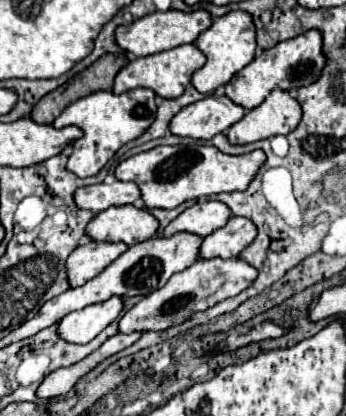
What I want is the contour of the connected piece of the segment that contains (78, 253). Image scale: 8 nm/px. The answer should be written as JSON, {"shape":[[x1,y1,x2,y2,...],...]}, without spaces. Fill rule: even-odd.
{"shape":[[83,241,69,257,67,257,67,281,69,287,85,285,91,277,97,277,111,261,115,261,121,253,127,251,123,243,97,243]]}

